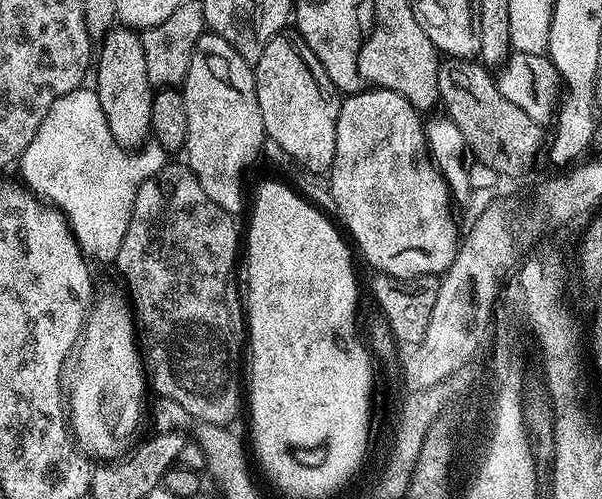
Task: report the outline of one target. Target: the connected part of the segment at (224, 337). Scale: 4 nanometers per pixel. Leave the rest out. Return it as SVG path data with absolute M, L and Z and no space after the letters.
M167 162L152 177L145 179L136 193L136 201L132 209L132 217L128 221L128 229L124 233L124 241L120 241L120 249L116 266L130 290L128 302L132 308L134 322L136 324L136 338L140 344L140 350L144 360L144 370L149 386L163 400L173 405L184 405L188 409L191 420L199 424L215 423L217 427L225 427L233 424L233 419L238 415L238 402L243 402L244 391L238 388L238 366L244 363L244 311L240 306L240 291L234 288L234 262L240 259L240 227L234 224L235 216L231 212L220 209L204 189L200 189L200 181L190 172L185 162Z

